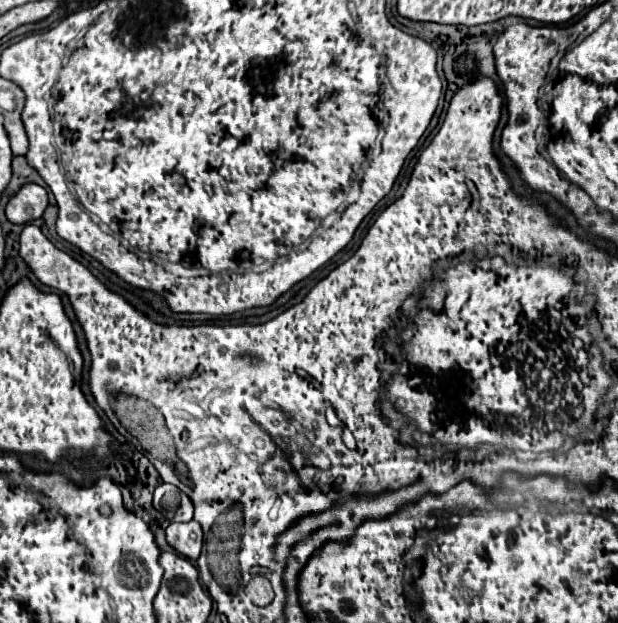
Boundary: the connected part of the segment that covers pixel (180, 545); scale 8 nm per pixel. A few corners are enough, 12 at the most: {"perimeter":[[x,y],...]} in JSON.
{"perimeter":[[171,522],[167,542],[185,558],[197,560],[203,532],[191,522]]}

